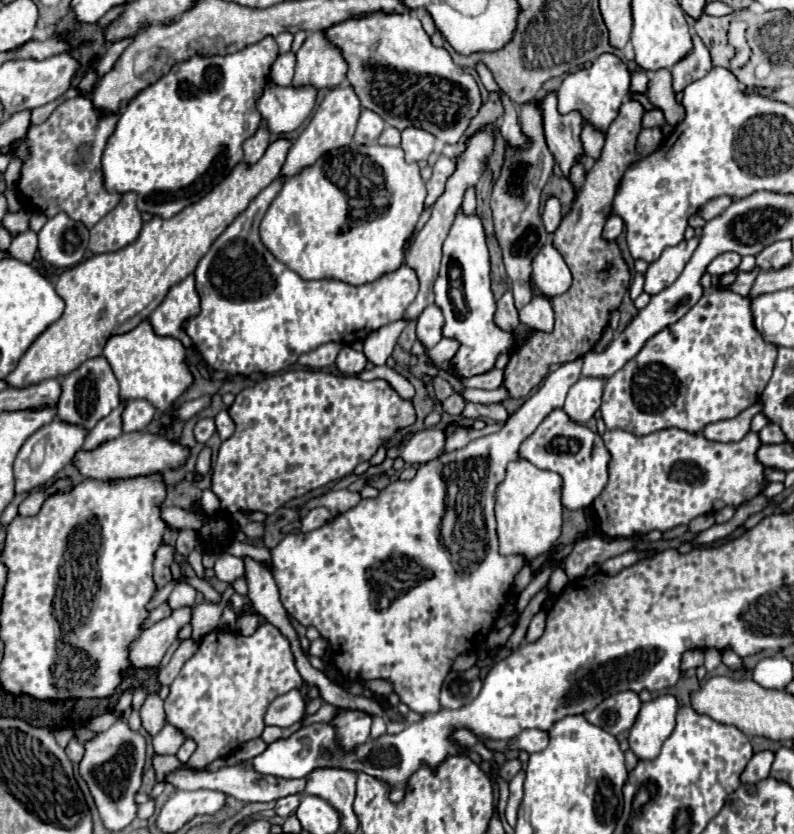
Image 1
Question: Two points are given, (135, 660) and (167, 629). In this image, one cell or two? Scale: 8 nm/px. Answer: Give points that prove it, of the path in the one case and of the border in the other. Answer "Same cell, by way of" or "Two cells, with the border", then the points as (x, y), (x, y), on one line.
Same cell, by way of (151, 645)

